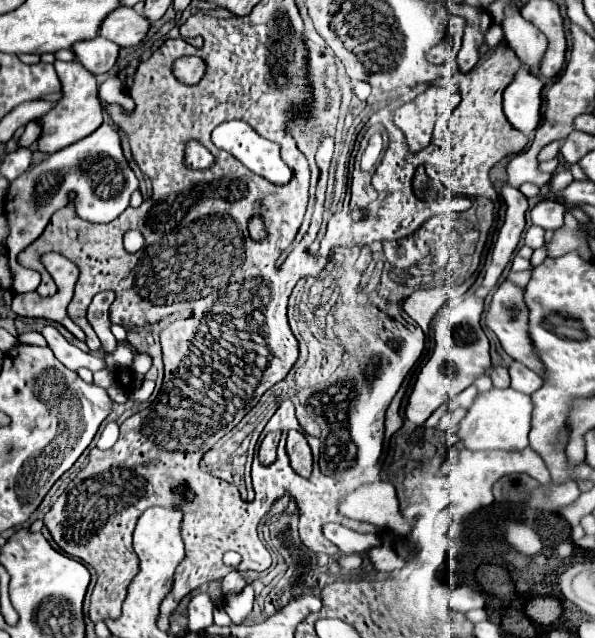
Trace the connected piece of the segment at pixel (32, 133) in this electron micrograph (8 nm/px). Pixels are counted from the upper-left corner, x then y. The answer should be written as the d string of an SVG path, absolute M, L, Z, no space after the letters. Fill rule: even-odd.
M30 121L26 125L26 131L24 135L20 137L20 147L30 147L38 137L40 137L40 131L42 131L42 125L38 121Z

